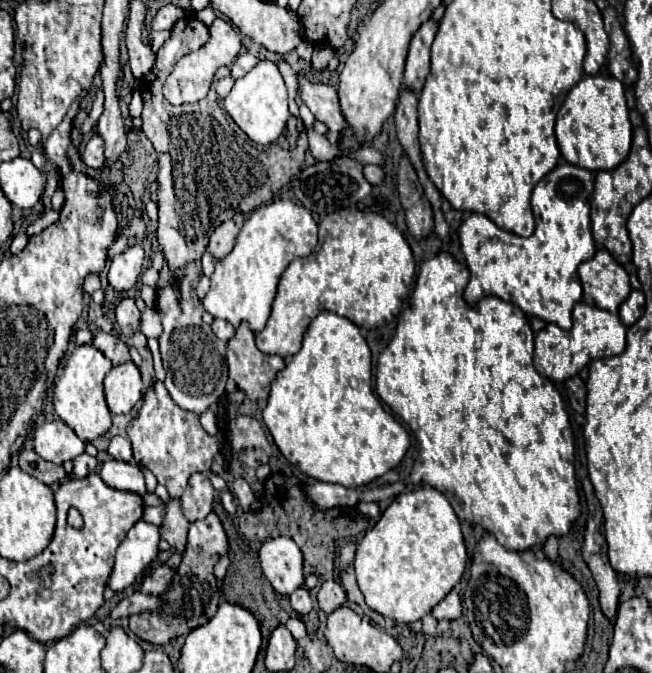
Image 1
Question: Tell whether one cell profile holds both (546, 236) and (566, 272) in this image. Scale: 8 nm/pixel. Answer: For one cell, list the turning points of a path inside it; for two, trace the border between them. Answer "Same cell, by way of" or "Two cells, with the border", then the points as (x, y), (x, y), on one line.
Same cell, by way of (561, 254)

